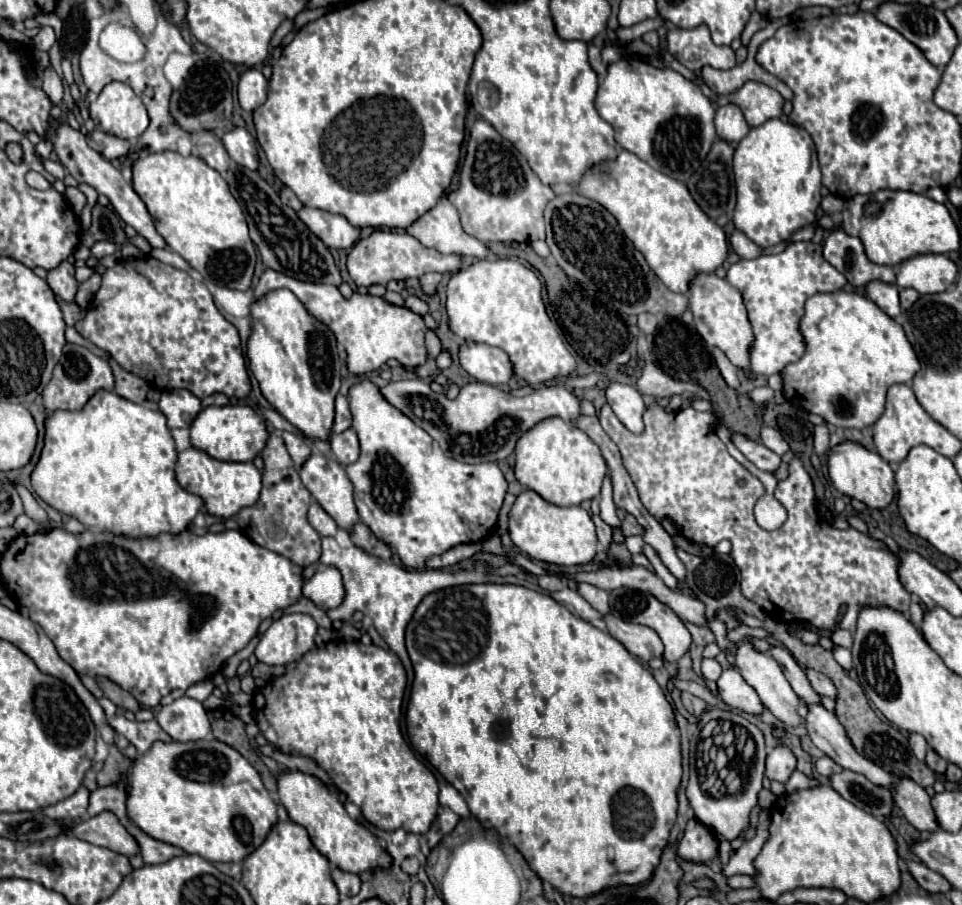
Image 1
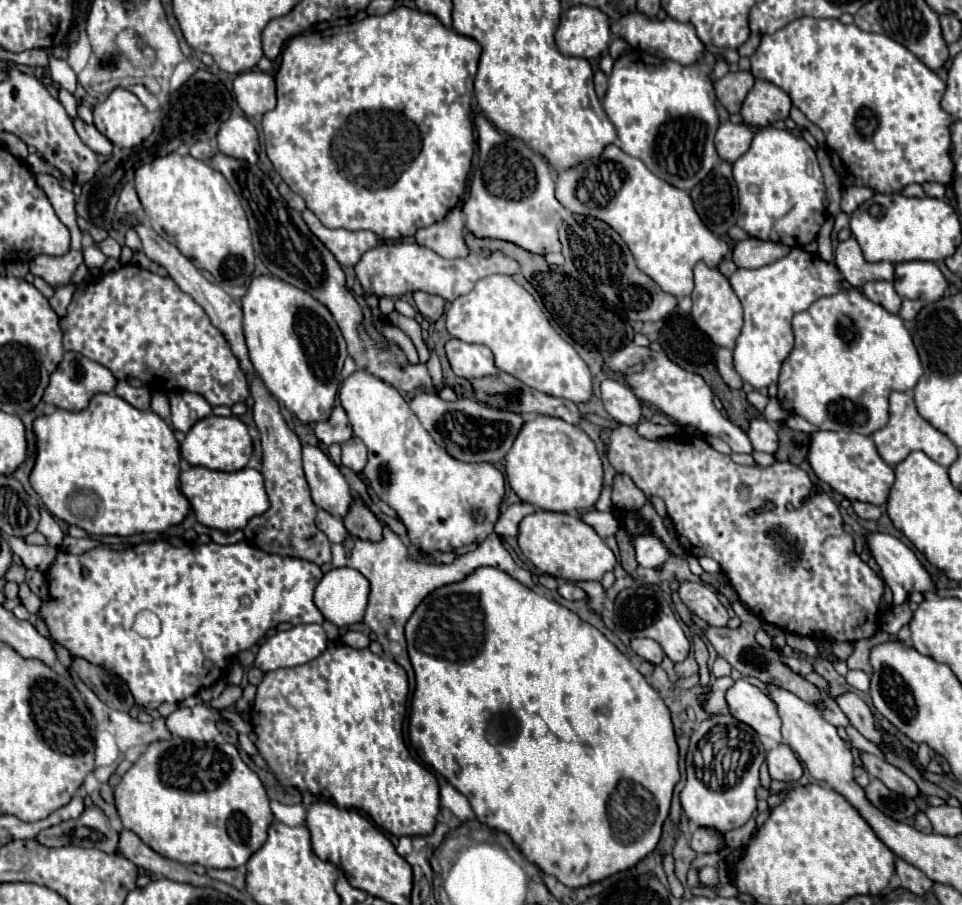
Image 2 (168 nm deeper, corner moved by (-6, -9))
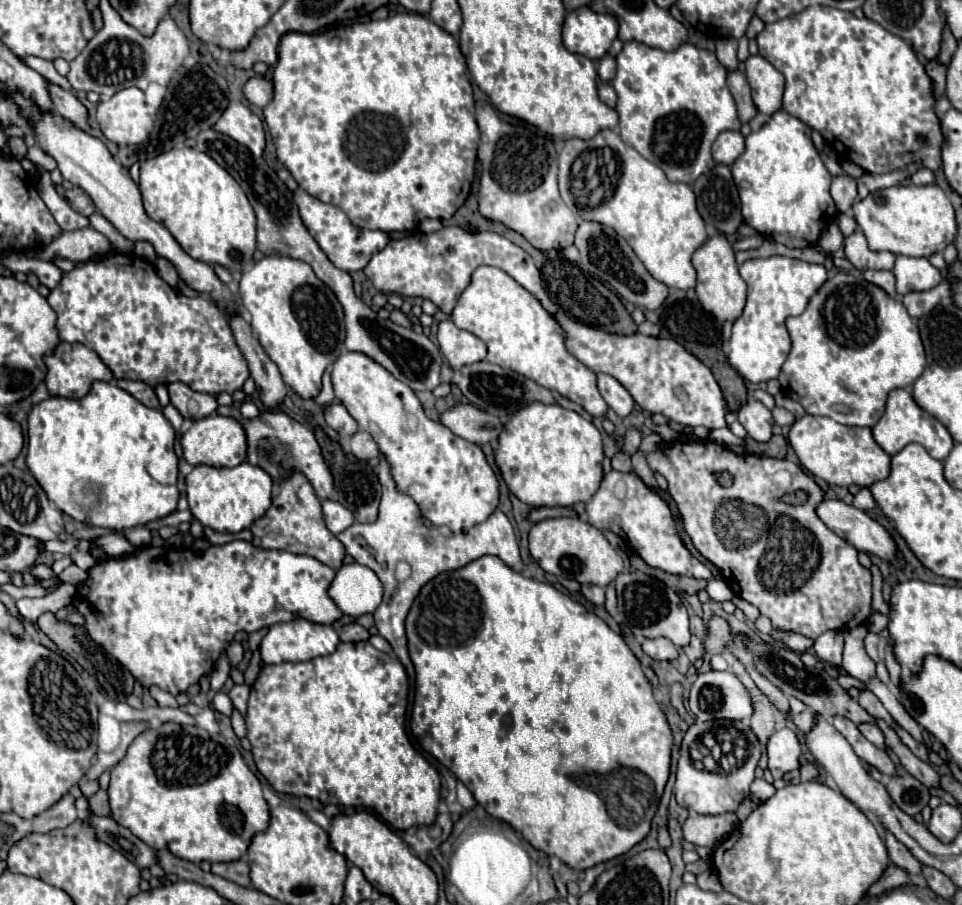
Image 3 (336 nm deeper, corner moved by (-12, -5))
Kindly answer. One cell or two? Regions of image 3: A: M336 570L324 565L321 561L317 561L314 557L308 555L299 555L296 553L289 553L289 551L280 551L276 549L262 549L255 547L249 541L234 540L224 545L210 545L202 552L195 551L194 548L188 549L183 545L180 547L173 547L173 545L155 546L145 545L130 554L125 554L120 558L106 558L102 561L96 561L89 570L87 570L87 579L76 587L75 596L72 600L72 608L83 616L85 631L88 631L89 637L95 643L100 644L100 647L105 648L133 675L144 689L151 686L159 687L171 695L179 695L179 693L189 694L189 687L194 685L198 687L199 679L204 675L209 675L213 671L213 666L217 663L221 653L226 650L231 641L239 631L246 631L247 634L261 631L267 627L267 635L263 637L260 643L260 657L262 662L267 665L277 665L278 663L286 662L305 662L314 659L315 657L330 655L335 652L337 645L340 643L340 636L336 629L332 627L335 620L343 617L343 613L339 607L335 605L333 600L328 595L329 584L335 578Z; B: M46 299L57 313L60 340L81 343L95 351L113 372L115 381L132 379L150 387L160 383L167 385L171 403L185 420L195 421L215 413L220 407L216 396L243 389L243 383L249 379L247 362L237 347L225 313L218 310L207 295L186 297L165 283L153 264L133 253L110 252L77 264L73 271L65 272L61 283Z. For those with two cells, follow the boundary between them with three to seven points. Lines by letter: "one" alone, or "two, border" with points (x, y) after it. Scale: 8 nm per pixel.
A: two, border (331, 625), (313, 622), (305, 618), (295, 618), (273, 623), (268, 628)
B: two, border (167, 385), (170, 382), (179, 381), (194, 390), (208, 392), (215, 396)

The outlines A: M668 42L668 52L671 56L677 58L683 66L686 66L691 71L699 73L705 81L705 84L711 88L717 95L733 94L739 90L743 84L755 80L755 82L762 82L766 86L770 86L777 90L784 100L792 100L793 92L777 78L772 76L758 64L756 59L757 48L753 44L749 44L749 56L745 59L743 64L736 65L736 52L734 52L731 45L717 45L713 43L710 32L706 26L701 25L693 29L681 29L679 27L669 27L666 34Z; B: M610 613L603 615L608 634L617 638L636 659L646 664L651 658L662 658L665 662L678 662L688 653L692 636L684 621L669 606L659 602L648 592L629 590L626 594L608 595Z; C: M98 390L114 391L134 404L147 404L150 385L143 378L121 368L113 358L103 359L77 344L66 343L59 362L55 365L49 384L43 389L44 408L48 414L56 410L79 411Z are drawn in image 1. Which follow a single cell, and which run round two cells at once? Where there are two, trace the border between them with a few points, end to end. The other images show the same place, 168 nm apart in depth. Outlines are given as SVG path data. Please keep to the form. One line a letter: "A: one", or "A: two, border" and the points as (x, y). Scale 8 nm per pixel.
A: two, border (736, 65), (728, 68), (705, 65), (697, 72)
B: two, border (610, 613), (626, 621), (650, 627), (660, 638), (663, 645), (662, 658)
C: two, border (108, 360), (107, 363), (113, 376), (114, 390)

